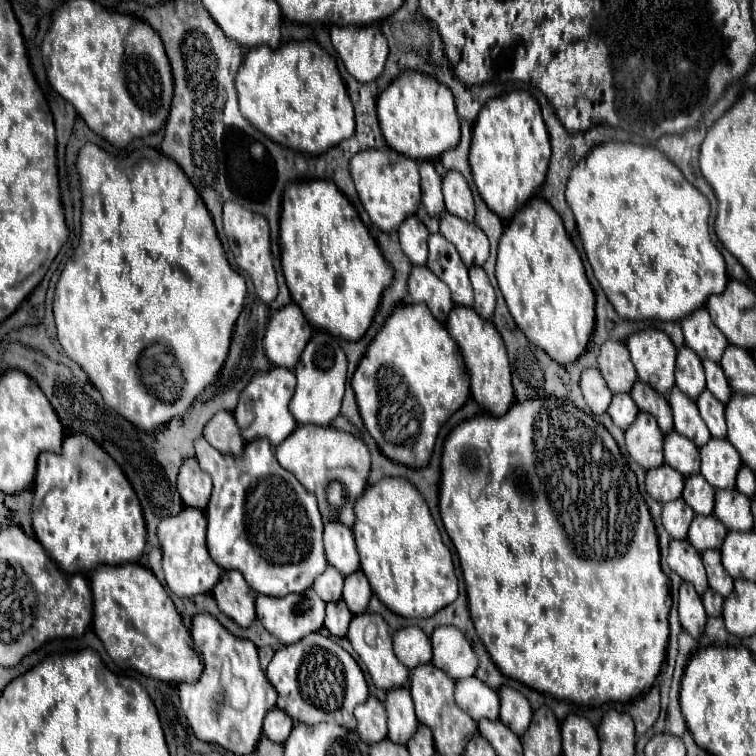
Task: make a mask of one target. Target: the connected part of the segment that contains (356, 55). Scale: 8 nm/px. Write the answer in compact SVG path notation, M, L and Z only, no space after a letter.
M380 25L368 27L338 27L330 29L332 45L338 51L346 71L366 83L380 77L388 57L388 41Z

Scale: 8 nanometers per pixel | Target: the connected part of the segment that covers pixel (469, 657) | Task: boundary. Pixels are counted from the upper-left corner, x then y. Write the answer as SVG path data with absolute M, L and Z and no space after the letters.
M438 627L434 631L432 649L434 649L434 667L450 675L452 679L464 679L474 675L478 659L472 651L472 645L466 641L458 627Z

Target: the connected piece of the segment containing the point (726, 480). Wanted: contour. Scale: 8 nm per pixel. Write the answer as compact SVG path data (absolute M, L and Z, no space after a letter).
M712 437L700 449L700 457L702 457L700 473L714 489L732 489L734 487L736 473L742 465L742 459L728 439Z

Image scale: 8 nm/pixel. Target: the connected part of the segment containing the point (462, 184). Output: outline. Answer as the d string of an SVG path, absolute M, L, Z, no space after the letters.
M448 171L442 179L442 193L444 193L444 203L446 211L462 217L466 221L474 221L474 199L472 191L468 187L468 181L458 175L458 171Z

